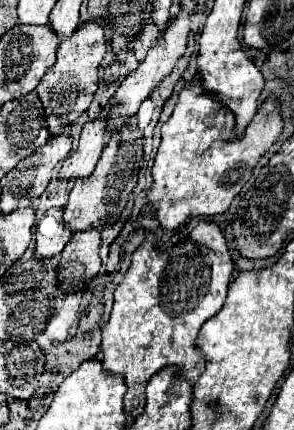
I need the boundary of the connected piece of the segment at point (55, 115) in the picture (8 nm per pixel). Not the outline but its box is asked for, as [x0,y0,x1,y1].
[36,22,106,136]

